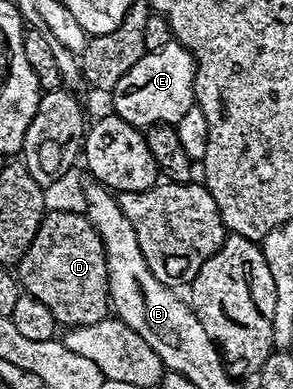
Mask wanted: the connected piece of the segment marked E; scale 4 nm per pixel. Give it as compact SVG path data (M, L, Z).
M174 39L167 40L163 47L146 50L145 56L131 70L123 73L119 85L111 92L113 99L112 114L118 115L133 127L142 129L156 123L176 124L179 117L187 114L187 109L195 106L193 86L197 63L191 52Z

